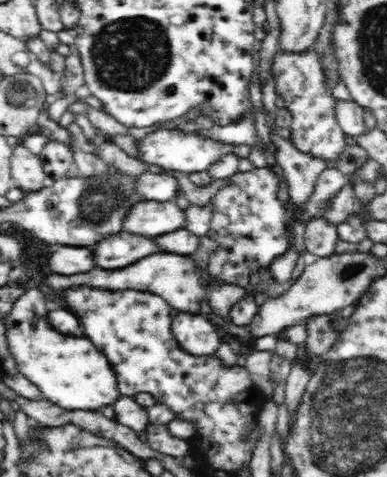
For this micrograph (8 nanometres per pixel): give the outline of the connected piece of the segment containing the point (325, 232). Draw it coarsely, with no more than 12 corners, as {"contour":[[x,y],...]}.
{"contour":[[322,217],[306,220],[307,251],[334,255],[337,228]]}

